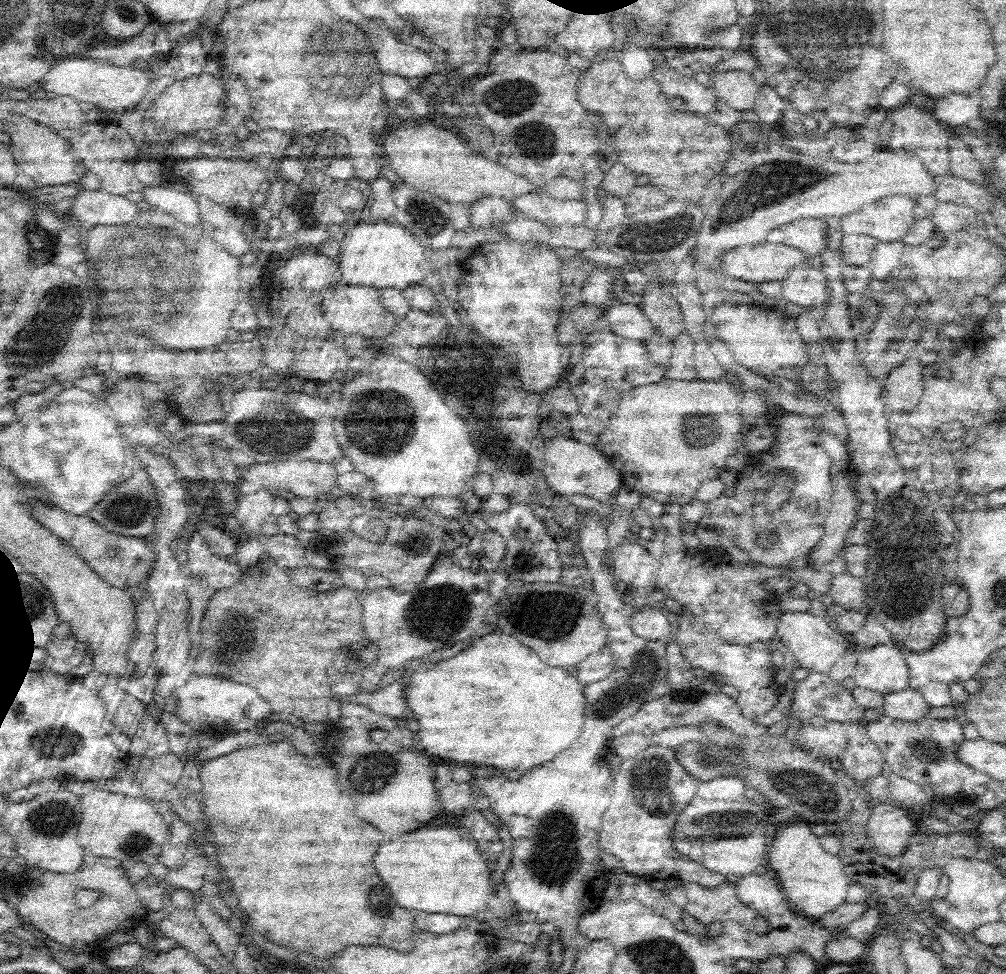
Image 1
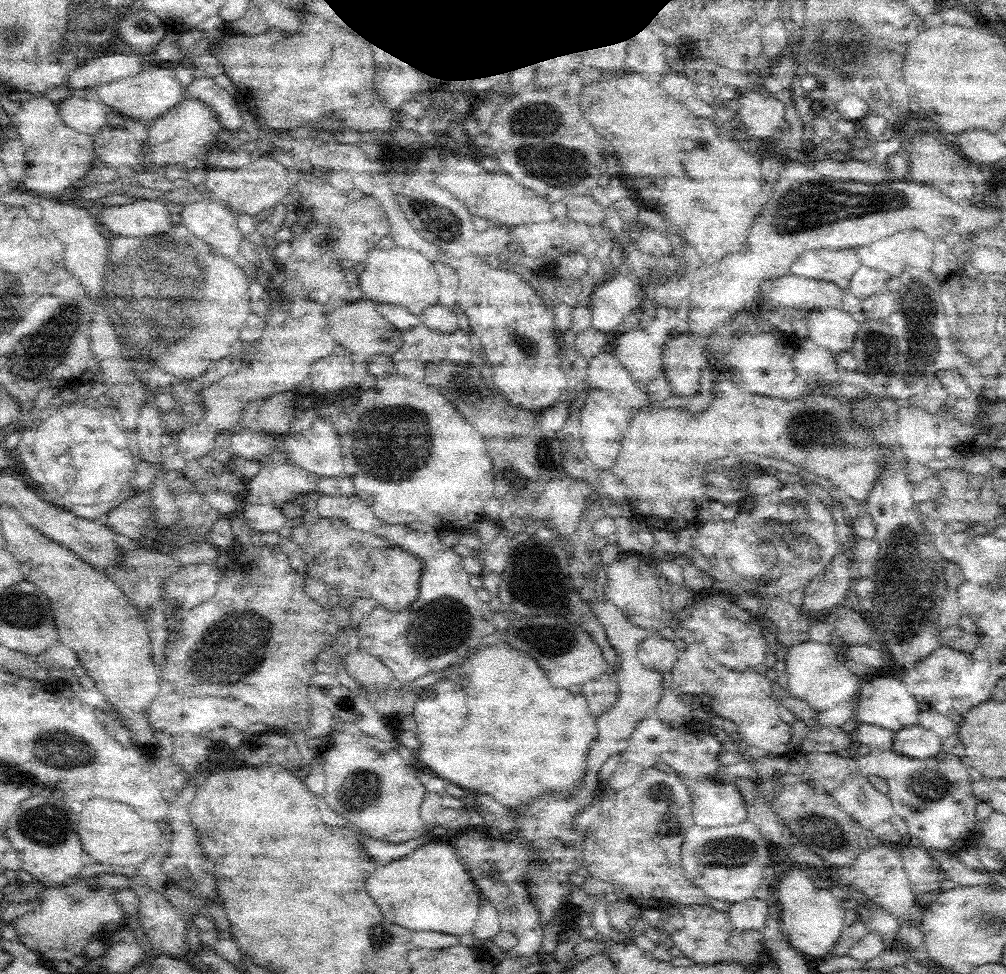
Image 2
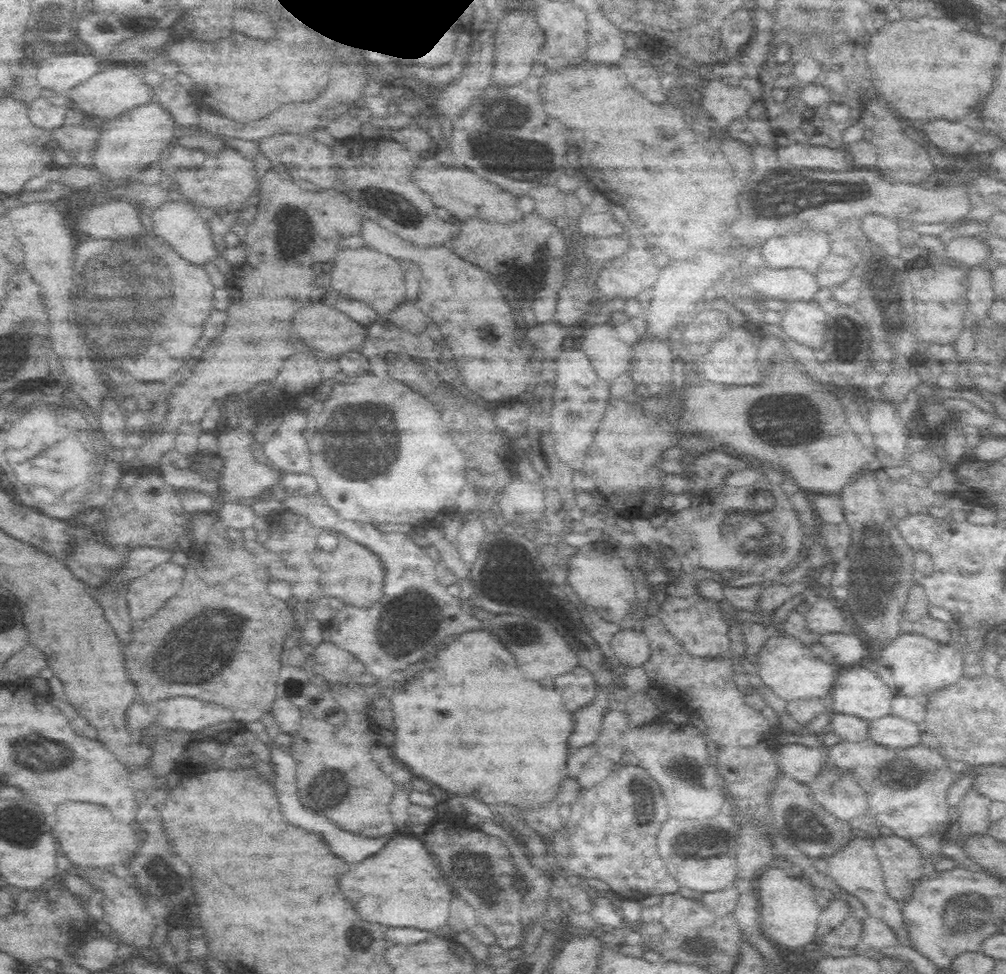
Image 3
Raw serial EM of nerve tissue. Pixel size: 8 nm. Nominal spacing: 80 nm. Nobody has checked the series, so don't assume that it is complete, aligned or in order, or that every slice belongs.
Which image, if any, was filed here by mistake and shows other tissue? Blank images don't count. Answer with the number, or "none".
none

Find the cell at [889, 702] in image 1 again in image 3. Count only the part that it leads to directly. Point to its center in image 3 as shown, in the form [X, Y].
[890, 731]

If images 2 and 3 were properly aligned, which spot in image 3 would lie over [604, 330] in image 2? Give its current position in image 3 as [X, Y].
[571, 323]

